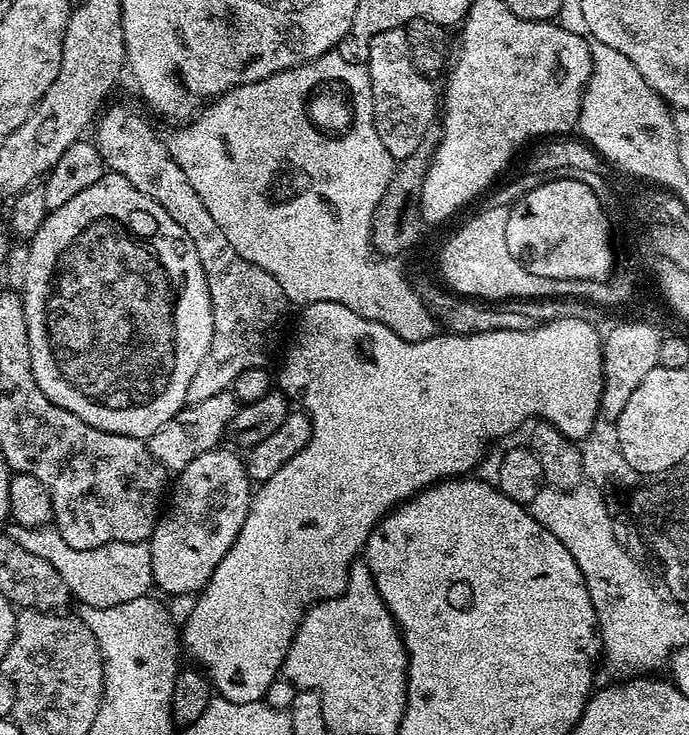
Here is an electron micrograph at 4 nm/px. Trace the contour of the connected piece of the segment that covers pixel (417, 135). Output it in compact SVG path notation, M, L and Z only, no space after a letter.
M403 27L382 30L368 41L368 79L370 81L370 110L374 114L374 130L382 138L382 146L390 150L392 159L399 162L410 158L422 138L437 123L438 92L432 89L433 81L414 66L410 58L410 46L406 46Z

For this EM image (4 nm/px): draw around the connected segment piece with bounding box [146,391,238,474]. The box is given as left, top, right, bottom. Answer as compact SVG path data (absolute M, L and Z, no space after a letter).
M231 391L214 394L212 398L205 398L197 404L188 404L178 414L174 414L174 418L166 422L166 426L148 437L146 443L150 454L154 454L154 458L158 458L158 462L162 462L162 466L169 473L179 474L200 454L221 447L220 439L225 439L228 424L234 418L237 407L238 401Z

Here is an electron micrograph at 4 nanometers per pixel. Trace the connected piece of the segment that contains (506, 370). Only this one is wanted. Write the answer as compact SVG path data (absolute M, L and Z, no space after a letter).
M314 302L313 304L303 305L300 316L300 325L296 328L296 345L288 352L288 357L284 360L284 365L280 368L280 376L278 372L278 388L279 391L285 394L293 394L292 392L301 392L300 400L302 403L303 411L307 412L312 422L312 433L310 434L310 442L302 450L298 450L298 454L294 454L294 458L290 458L290 462L286 462L286 466L282 466L282 470L278 470L278 474L274 474L270 479L263 481L255 489L254 495L251 497L251 504L248 513L246 514L245 522L242 523L242 528L238 531L237 537L234 538L233 545L226 550L225 556L218 562L213 573L210 574L209 580L204 584L204 587L199 590L198 595L192 601L192 609L188 612L188 617L182 624L182 648L185 653L192 655L197 665L202 669L205 676L212 681L213 689L218 693L219 699L229 700L230 702L238 702L239 704L258 704L265 699L264 696L272 688L272 683L275 682L276 676L281 675L284 667L284 658L290 648L290 642L296 633L296 627L299 626L300 620L304 617L305 612L309 607L321 600L329 600L335 596L340 596L346 590L348 585L348 570L352 567L356 556L365 551L368 535L376 529L376 525L392 511L398 504L403 504L411 496L417 496L422 489L429 488L431 484L437 484L439 480L446 480L449 478L464 478L469 475L468 472L480 459L484 456L484 447L487 446L488 440L500 440L503 436L508 436L516 427L519 426L523 420L531 421L533 418L539 418L541 421L552 424L563 436L568 440L577 442L583 441L583 436L588 436L592 432L592 427L596 424L596 416L601 415L600 399L602 398L602 386L604 385L604 346L602 343L601 333L596 333L596 328L592 324L587 324L584 320L579 320L576 316L560 316L557 320L552 320L549 324L540 324L537 328L525 326L522 328L507 328L506 330L494 330L493 332L471 332L469 336L461 336L459 334L437 334L419 340L418 342L410 342L406 338L402 338L398 334L394 334L394 330L390 330L390 326L386 326L382 322L374 322L370 318L362 318L358 314L354 314L354 310L350 310L346 306L342 306L338 302Z

